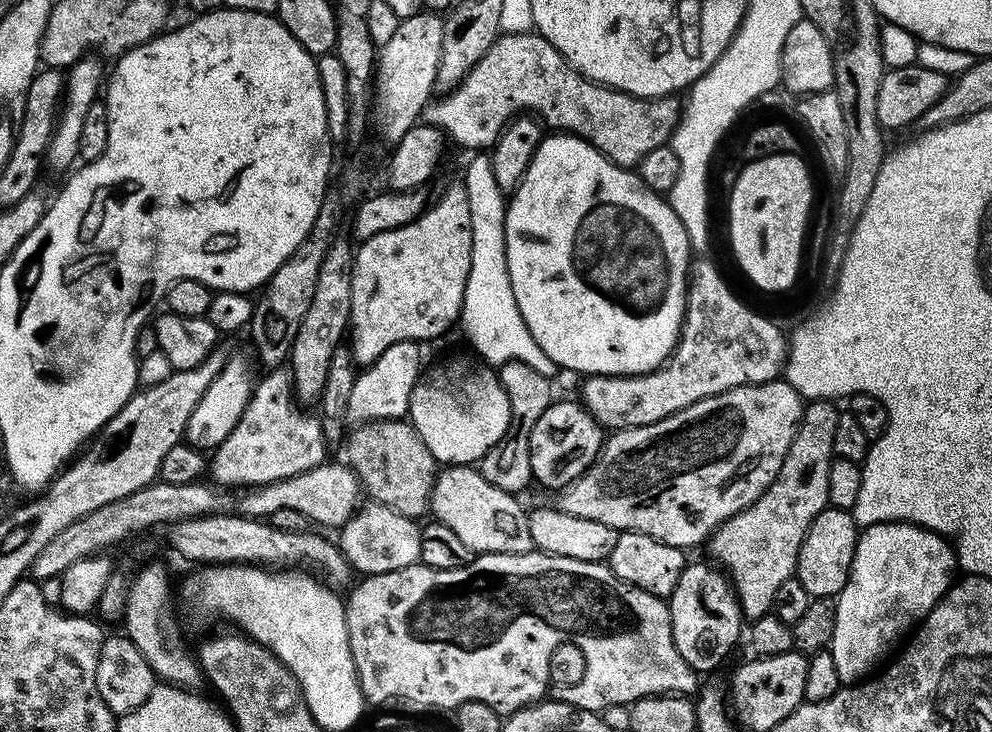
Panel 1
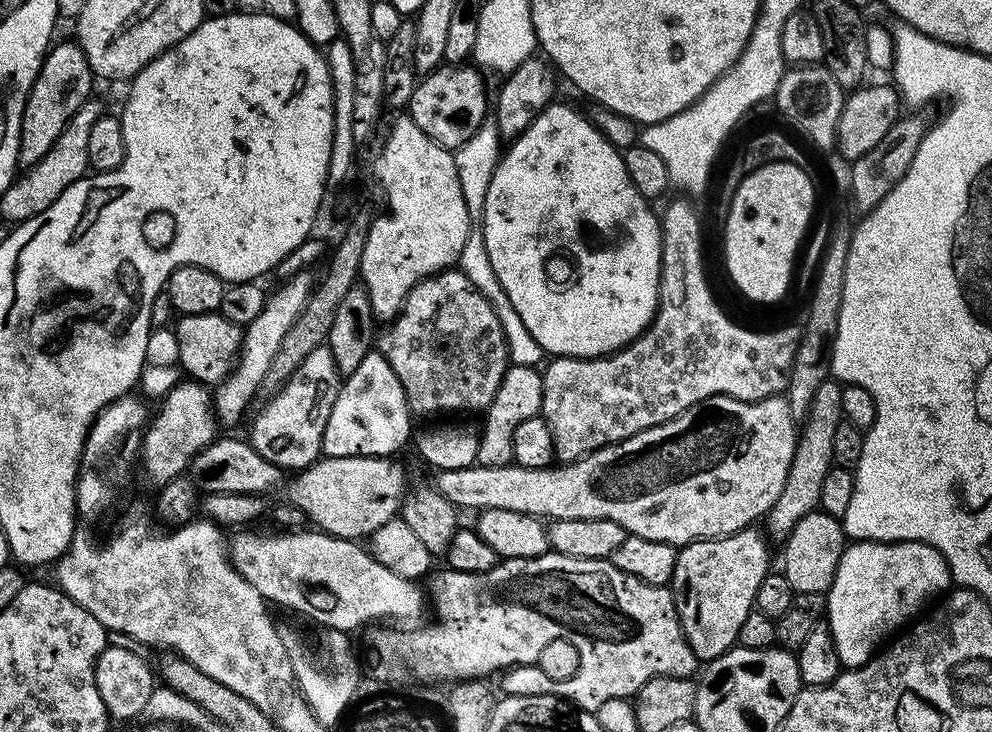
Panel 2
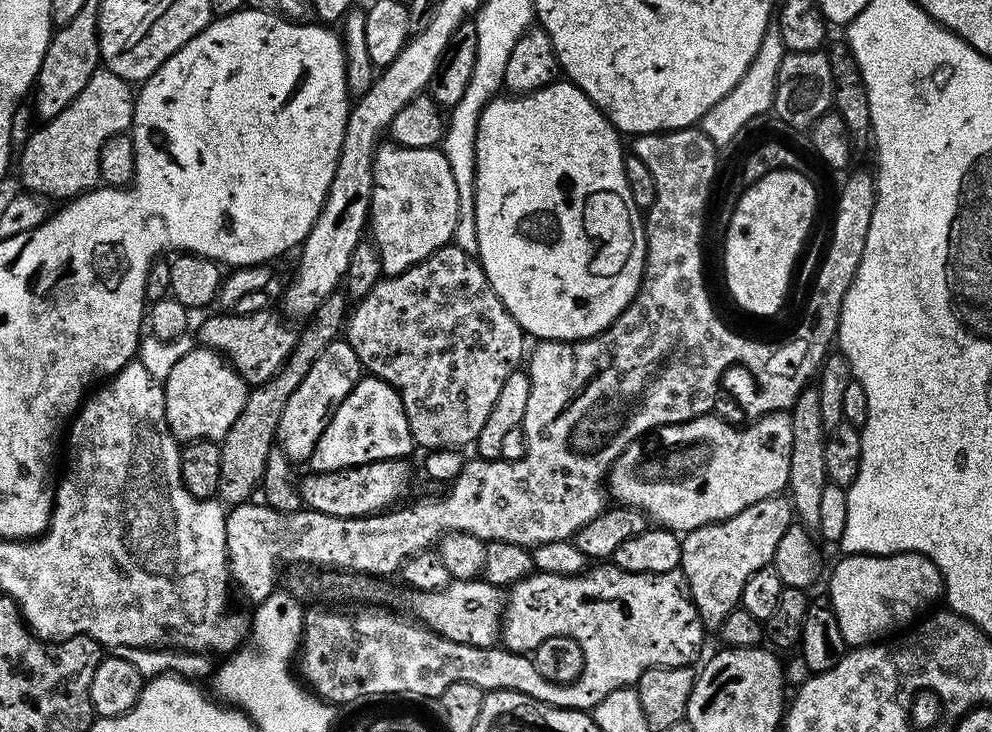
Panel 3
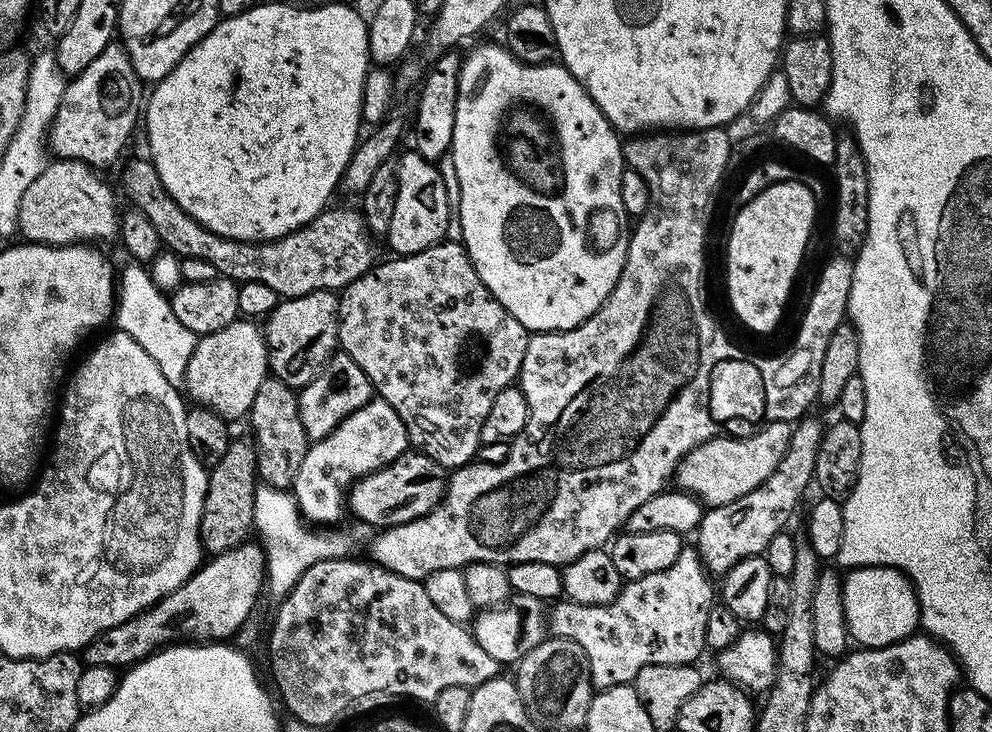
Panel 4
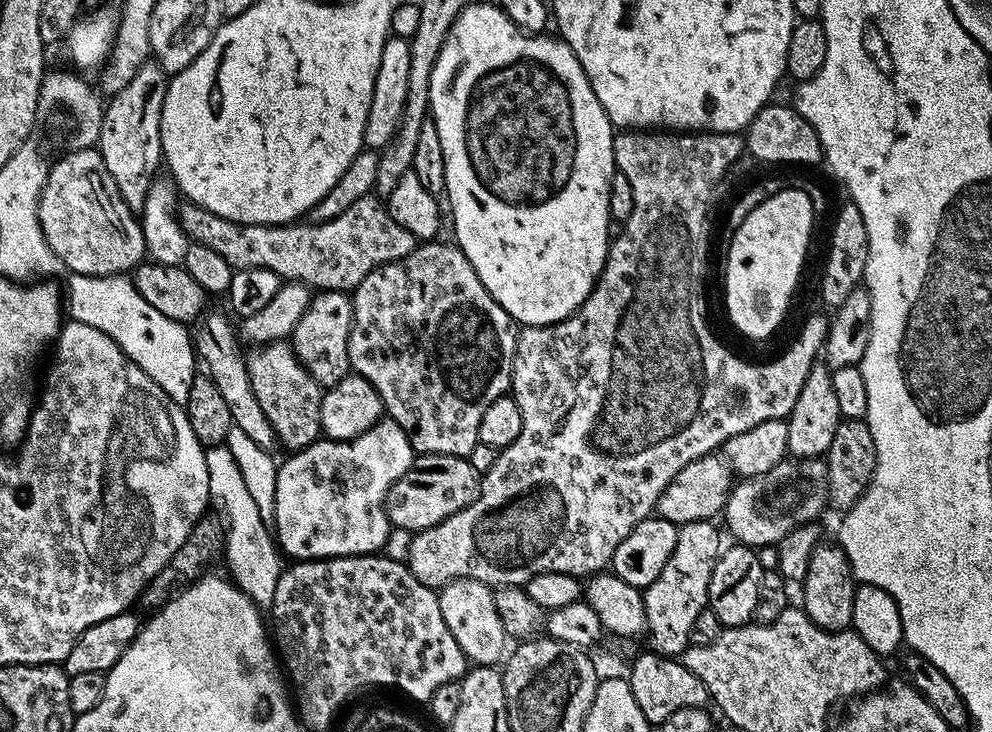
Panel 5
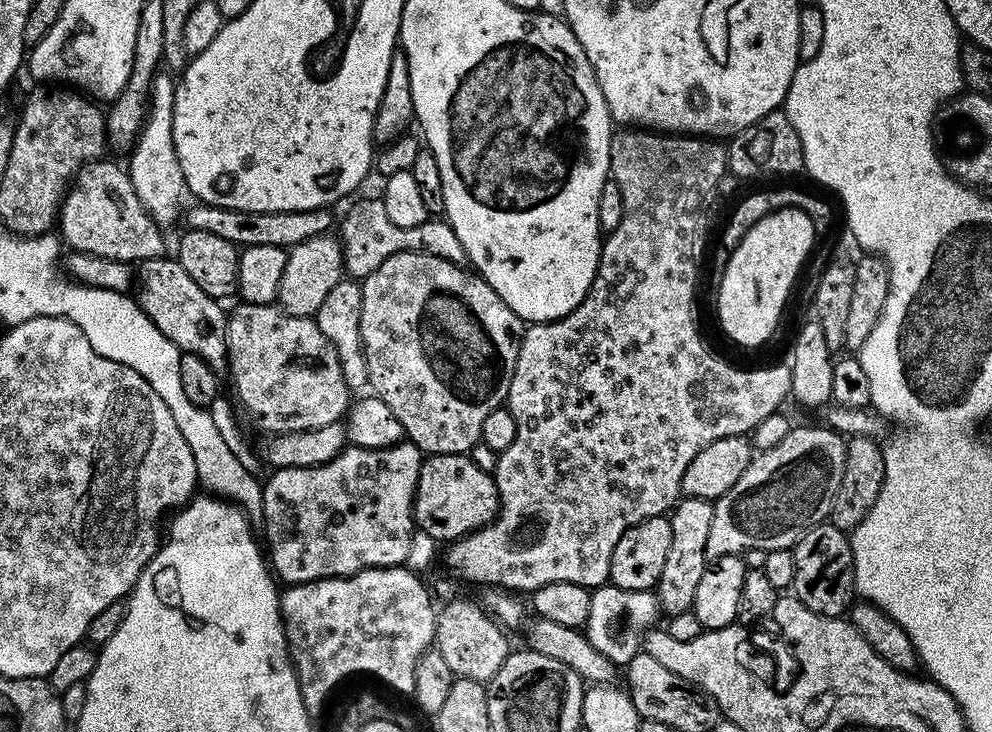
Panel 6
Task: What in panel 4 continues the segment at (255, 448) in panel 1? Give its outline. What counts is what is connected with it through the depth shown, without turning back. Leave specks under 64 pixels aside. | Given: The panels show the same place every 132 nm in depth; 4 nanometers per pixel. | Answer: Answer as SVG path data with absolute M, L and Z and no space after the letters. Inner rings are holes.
M343 354L333 355L324 369L306 387L298 392L298 414L302 418L302 430L306 430L309 441L326 438L347 416L354 414L373 399L374 389L370 378L362 374L362 366Z

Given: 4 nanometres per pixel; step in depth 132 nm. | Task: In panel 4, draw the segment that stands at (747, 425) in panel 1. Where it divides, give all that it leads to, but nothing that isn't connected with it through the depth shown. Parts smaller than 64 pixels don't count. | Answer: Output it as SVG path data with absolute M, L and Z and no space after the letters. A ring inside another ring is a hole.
M775 420L773 424L765 424L753 432L756 432L753 436L744 434L739 438L732 434L721 434L687 452L676 465L675 487L695 496L701 504L717 508L762 486L762 482L766 482L770 474L774 474L778 462L782 462L786 454L792 424L786 420Z

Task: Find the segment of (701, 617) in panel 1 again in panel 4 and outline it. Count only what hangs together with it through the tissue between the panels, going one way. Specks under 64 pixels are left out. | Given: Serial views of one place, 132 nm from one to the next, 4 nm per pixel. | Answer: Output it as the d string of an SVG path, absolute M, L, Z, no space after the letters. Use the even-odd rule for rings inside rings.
M812 414L795 421L786 454L782 462L778 462L774 474L770 474L762 486L750 490L750 494L742 494L742 498L734 498L734 502L726 502L717 508L709 507L705 511L694 533L694 547L713 577L723 578L731 568L738 566L738 562L742 562L742 558L764 554L770 540L789 527L788 519L795 514L800 495L807 490L808 484L810 488L813 483L814 462L818 458L824 430L825 425L819 424Z

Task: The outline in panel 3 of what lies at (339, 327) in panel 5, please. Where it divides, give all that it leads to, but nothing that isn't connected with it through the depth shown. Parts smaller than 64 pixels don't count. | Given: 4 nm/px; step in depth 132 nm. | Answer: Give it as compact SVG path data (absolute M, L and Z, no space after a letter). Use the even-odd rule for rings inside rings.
M224 310L219 313L221 316L208 316L200 324L199 343L220 353L249 386L264 384L273 380L286 358L290 358L298 335L297 329L292 329L292 324L279 311L272 311L238 314L234 310Z

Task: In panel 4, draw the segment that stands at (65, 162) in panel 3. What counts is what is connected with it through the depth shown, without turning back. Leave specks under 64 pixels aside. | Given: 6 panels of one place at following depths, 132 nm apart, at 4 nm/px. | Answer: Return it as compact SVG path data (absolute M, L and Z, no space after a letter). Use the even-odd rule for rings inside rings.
M108 44L82 74L65 83L58 114L54 114L54 122L48 128L46 144L51 155L62 160L80 160L97 170L110 167L127 146L132 131L138 128L142 116L140 88L142 82L136 77L124 45Z

